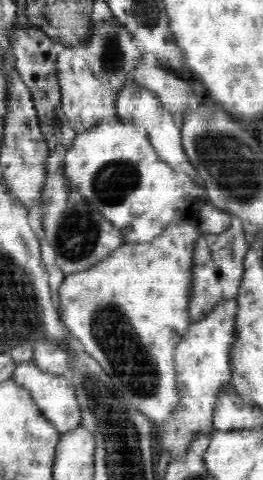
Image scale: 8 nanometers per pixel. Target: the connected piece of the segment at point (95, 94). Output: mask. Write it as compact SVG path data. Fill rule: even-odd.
M92 25L92 44L86 46L59 47L59 79L62 104L66 111L67 126L84 134L96 125L116 114L114 99L121 84L129 78L133 62L141 53L130 39L130 34L122 25Z

